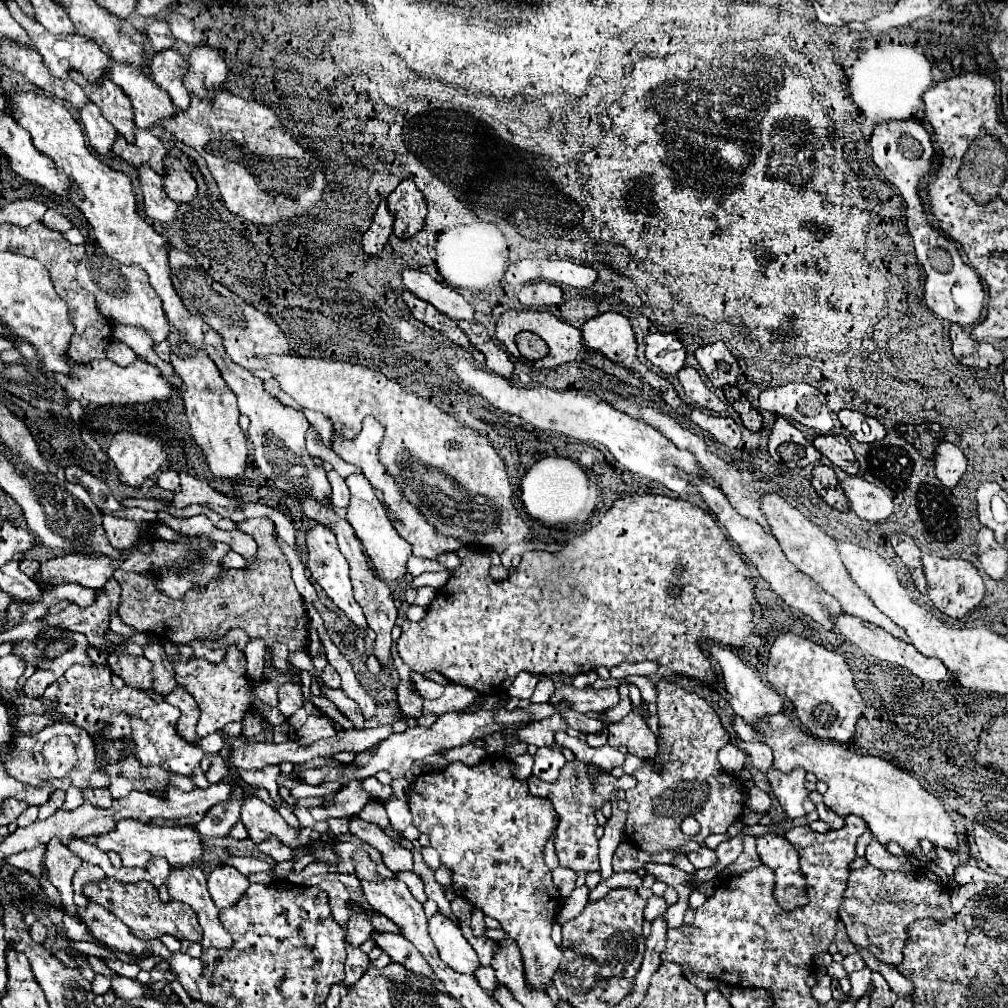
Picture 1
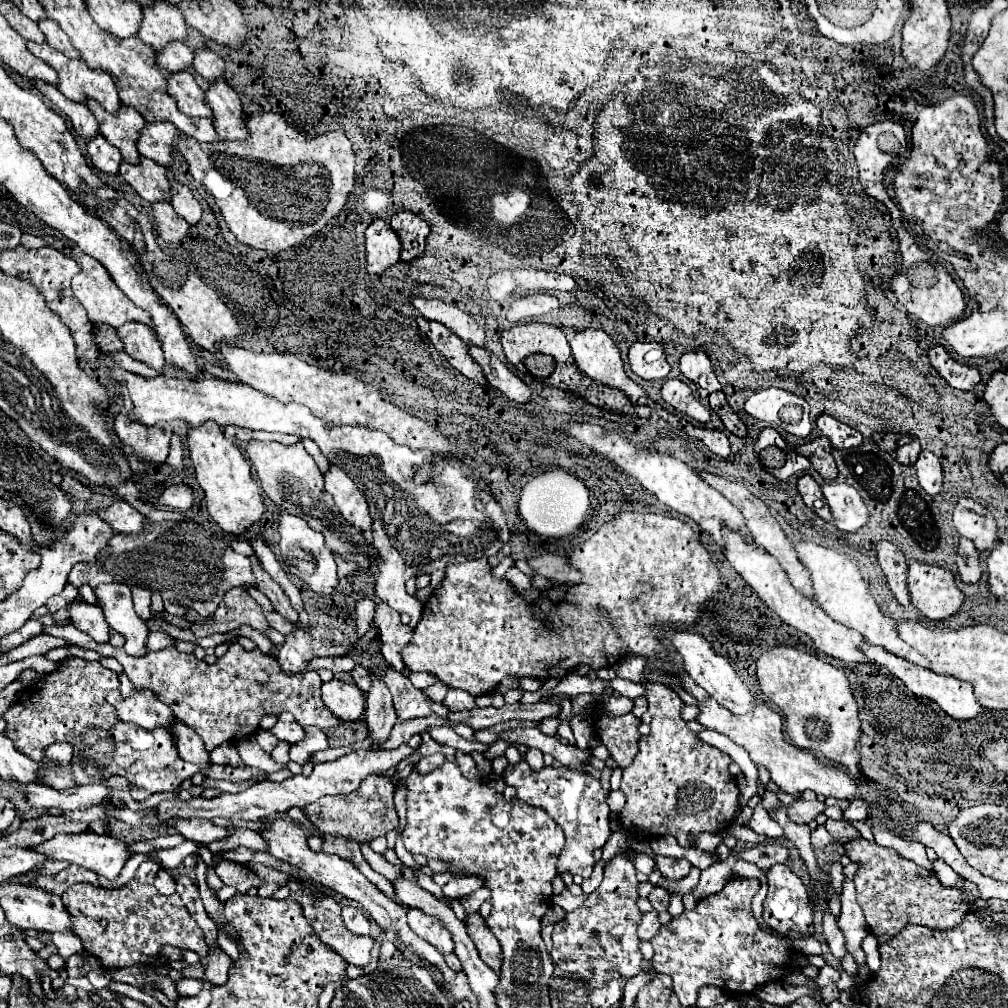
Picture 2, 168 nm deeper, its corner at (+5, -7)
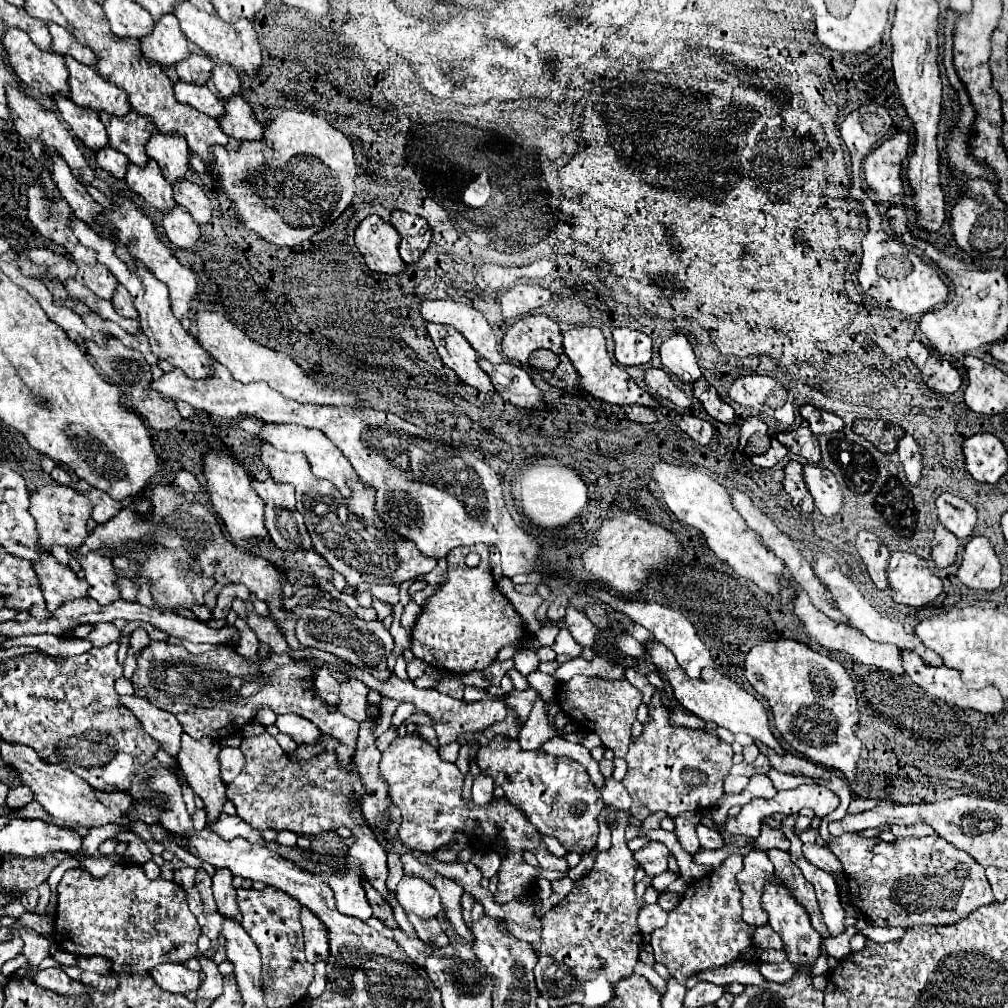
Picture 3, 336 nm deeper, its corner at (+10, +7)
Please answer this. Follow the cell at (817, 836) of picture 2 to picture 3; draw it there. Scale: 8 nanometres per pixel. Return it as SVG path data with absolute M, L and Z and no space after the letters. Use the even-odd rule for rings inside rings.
M849 832L839 838L831 836L829 850L843 862L851 904L881 928L955 924L977 906L995 900L985 868L937 834L885 842L877 836L867 838Z

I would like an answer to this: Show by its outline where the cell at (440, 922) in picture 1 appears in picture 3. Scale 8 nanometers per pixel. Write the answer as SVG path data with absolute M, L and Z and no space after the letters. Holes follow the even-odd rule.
M403 878L397 884L397 900L405 912L413 912L423 920L433 920L441 912L439 892L419 878Z

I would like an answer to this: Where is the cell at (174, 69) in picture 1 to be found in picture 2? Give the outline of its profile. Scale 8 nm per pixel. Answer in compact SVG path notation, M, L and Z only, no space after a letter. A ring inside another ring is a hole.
M190 72L170 74L168 78L168 94L178 102L180 112L188 116L212 116L210 106L206 104L204 92L198 88Z

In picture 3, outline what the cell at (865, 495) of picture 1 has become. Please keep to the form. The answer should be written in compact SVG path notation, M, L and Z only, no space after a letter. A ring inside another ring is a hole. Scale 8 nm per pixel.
M805 464L803 474L811 496L815 498L815 508L819 508L823 516L835 516L843 508L843 492L831 470L815 464Z

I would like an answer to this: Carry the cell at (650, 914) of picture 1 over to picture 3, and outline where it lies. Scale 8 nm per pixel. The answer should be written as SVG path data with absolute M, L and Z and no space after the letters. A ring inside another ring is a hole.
M645 904L639 912L639 928L645 934L651 934L655 928L661 928L667 920L667 912L659 904Z

